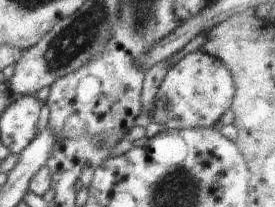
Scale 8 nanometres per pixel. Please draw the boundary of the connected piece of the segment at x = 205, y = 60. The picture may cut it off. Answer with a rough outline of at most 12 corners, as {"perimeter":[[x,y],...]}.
{"perimeter":[[198,50],[166,73],[145,117],[164,129],[213,127],[234,81]]}

